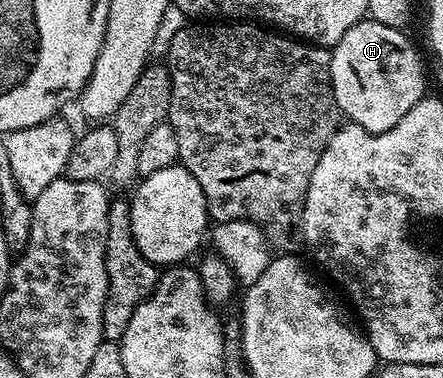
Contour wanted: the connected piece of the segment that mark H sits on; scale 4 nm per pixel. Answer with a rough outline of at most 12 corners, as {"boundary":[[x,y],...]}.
{"boundary":[[353,24],[331,50],[340,111],[385,132],[425,97],[408,35]]}

